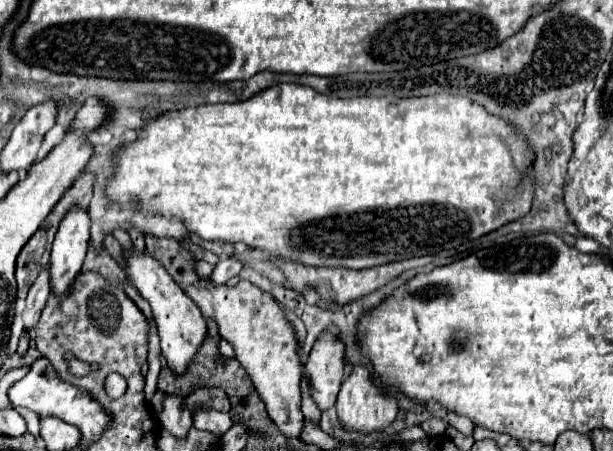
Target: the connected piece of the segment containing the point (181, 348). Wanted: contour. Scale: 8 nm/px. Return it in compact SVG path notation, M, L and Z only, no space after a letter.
M133 250L131 254L125 252L125 258L127 258L127 278L137 286L139 294L151 304L153 316L159 326L163 356L167 358L169 368L177 376L181 376L187 372L189 364L193 362L201 344L207 338L207 322L205 322L201 310L197 308L197 304L193 304L193 300L189 300L189 296L185 296L185 292L181 292L181 288L169 276L169 272L161 266L161 262L151 258L147 252L137 252L137 250Z

